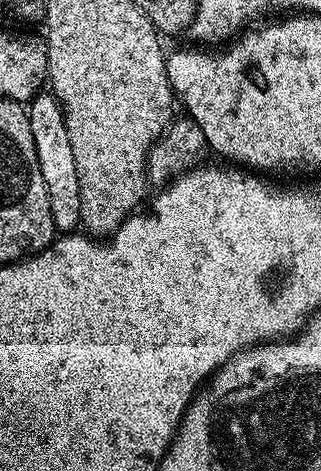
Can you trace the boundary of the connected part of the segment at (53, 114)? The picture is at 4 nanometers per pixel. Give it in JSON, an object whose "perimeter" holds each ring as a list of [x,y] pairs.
{"perimeter":[[[41,91],[27,102],[30,119],[30,135],[34,135],[34,151],[38,155],[38,171],[46,183],[50,199],[50,215],[57,230],[67,235],[81,224],[82,195],[78,187],[78,163],[74,163],[74,147],[70,147],[70,131],[66,131],[66,119],[60,100],[51,91]]]}

